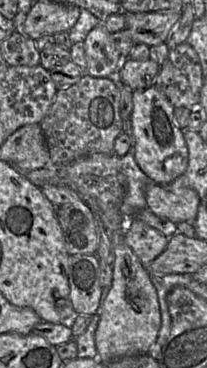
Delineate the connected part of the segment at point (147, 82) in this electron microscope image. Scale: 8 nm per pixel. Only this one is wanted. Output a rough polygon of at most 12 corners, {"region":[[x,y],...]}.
{"region":[[126,58],[117,79],[134,92],[152,86],[160,66]]}

